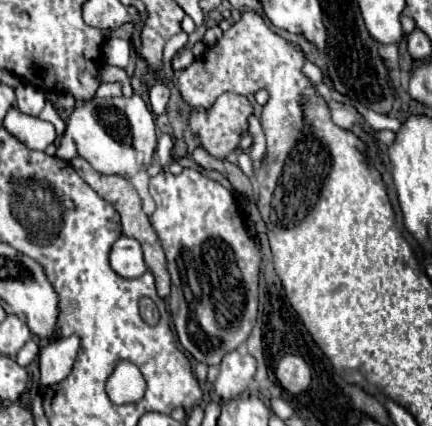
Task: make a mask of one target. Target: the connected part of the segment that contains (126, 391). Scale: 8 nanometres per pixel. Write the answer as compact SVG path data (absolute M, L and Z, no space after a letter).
M119 362L111 380L115 380L115 386L107 386L107 394L115 404L137 402L145 394L145 380L131 362Z

